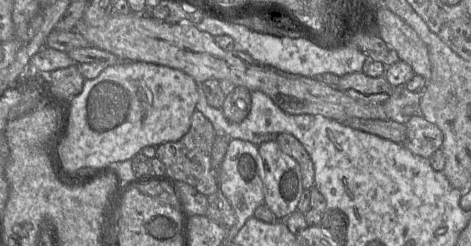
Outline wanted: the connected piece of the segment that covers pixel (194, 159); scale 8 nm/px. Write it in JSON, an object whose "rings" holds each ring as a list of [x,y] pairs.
{"rings":[[[195,110],[189,131],[178,141],[157,146],[156,157],[165,165],[166,174],[171,181],[183,181],[200,193],[209,196],[219,189],[211,158],[215,138],[216,132],[212,123],[200,111]]]}

